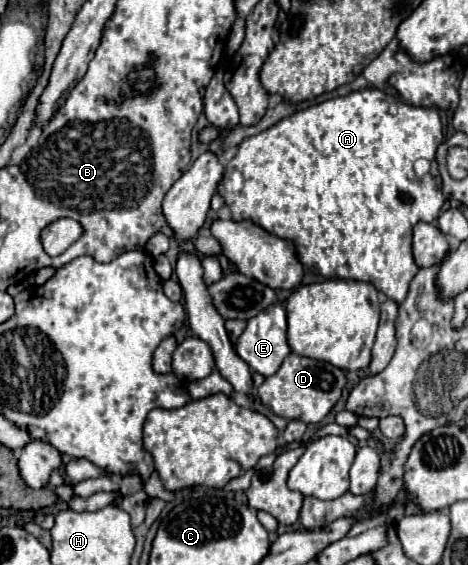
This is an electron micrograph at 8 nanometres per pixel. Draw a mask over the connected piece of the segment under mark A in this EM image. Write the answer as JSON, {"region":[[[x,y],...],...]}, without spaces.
{"region":[[[362,89],[362,91],[354,91],[350,95],[344,95],[344,97],[336,97],[336,99],[328,99],[324,103],[312,105],[312,107],[308,107],[304,111],[298,111],[298,113],[278,121],[274,127],[270,127],[270,129],[242,141],[236,157],[225,168],[222,182],[218,187],[218,193],[224,197],[224,203],[230,207],[234,221],[236,219],[250,219],[252,223],[260,225],[268,233],[272,233],[272,235],[276,235],[280,239],[294,241],[300,261],[308,269],[312,269],[314,273],[318,273],[322,277],[328,277],[328,279],[356,279],[356,281],[372,283],[378,291],[384,291],[386,297],[402,303],[406,293],[408,293],[408,285],[410,285],[412,277],[418,271],[418,265],[414,263],[414,257],[412,257],[412,227],[418,221],[436,221],[438,213],[440,213],[440,209],[444,205],[444,197],[440,193],[440,177],[434,179],[428,173],[422,179],[418,179],[414,175],[412,165],[420,157],[432,161],[436,157],[436,149],[438,149],[438,145],[442,141],[444,141],[442,123],[440,123],[440,115],[438,115],[436,109],[408,105],[408,103],[404,103],[404,101],[384,93],[380,89]]]}

